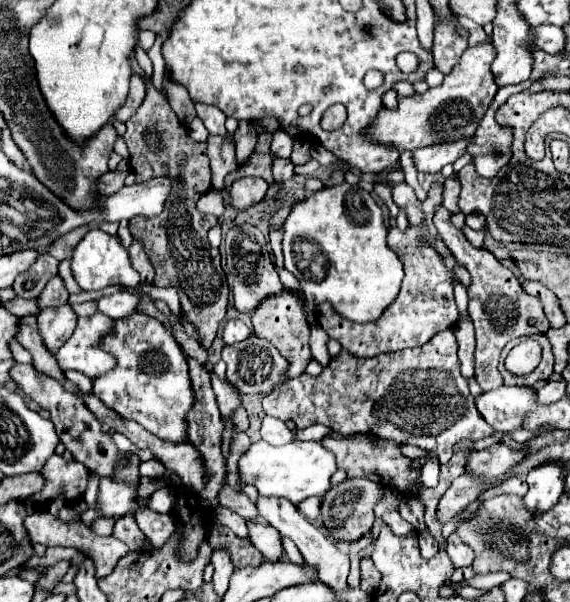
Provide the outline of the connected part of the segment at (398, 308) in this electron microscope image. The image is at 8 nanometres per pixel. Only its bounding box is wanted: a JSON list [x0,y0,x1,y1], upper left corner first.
[317,226,459,358]

